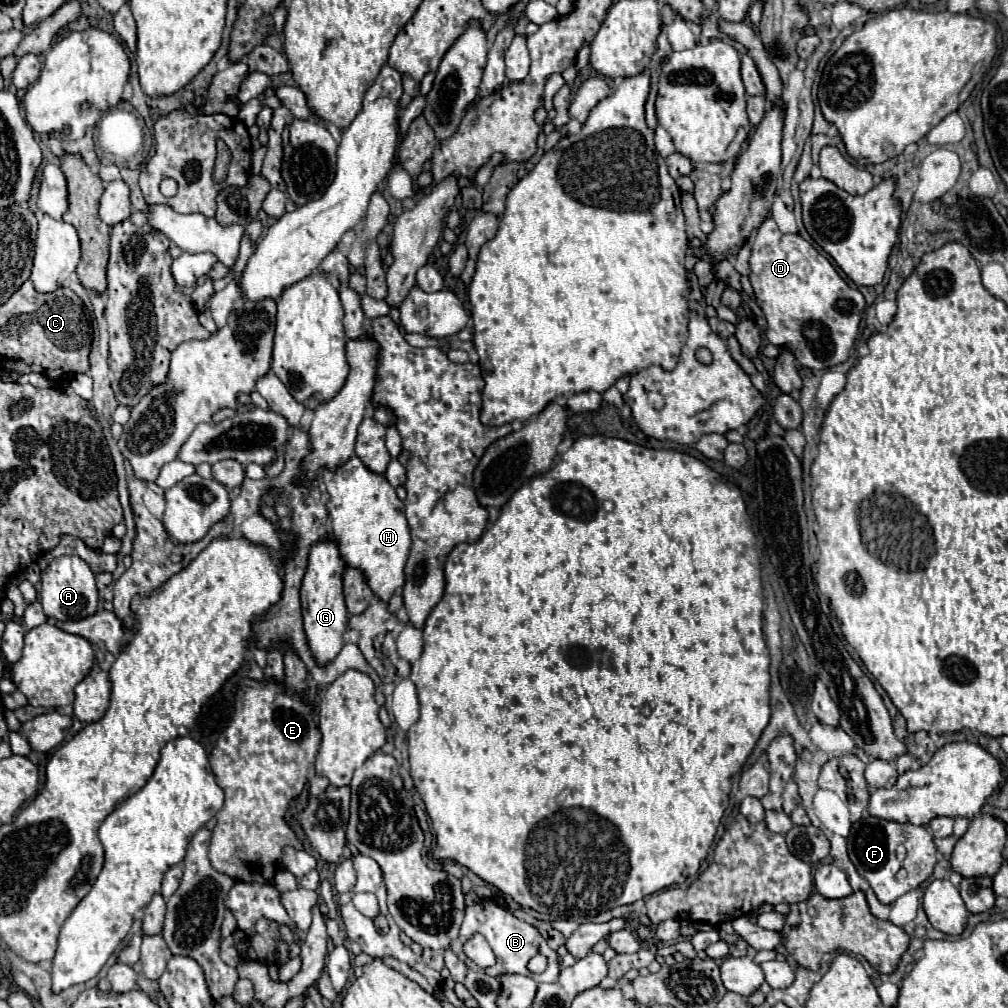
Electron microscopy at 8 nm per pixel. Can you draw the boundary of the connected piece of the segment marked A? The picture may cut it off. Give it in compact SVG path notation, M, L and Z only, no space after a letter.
M62 555L56 557L46 571L42 571L42 589L40 589L40 603L48 619L54 621L80 621L90 617L98 609L98 589L96 589L96 575L82 561L78 555Z

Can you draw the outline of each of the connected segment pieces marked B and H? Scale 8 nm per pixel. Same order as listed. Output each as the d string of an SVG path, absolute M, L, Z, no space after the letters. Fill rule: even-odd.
M483 899L476 905L470 905L466 907L466 917L464 917L464 923L462 923L462 929L460 929L460 937L450 945L450 949L470 967L470 969L478 969L478 965L474 961L470 961L464 953L464 943L468 939L472 939L476 933L484 935L484 939L488 941L488 945L492 947L494 955L496 955L496 963L492 967L486 969L488 975L504 975L504 973L520 973L520 975L528 975L532 977L536 983L554 983L558 979L558 973L560 973L560 963L558 963L558 955L556 951L552 951L548 945L546 945L546 939L540 935L540 931L526 923L526 921L520 921L516 919L510 911L506 911L504 907L494 901L493 899ZM534 955L544 955L548 959L548 967L544 973L532 973L528 969L528 961L534 957Z
M356 455L334 473L324 469L320 475L330 493L328 513L346 565L362 569L370 589L382 601L388 601L404 585L404 563L410 551L410 527L404 515L404 505L396 497L396 489L384 475L370 471Z

